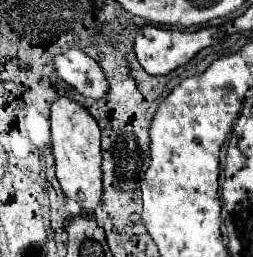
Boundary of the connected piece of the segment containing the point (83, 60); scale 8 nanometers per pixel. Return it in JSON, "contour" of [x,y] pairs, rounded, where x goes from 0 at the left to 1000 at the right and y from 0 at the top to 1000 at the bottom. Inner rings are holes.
{"contour":[[[273,191],[249,214],[225,214],[217,261],[233,300],[249,315],[281,315],[281,339],[336,377],[407,385],[431,354],[431,323],[399,253],[312,191]]]}

